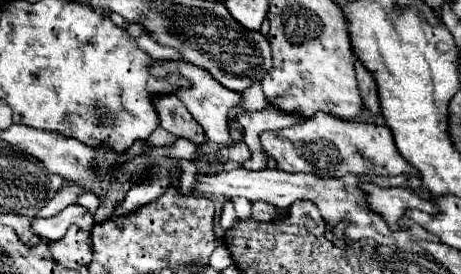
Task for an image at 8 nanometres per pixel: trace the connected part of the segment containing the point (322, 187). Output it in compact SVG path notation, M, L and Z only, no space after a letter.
M237 168L237 170L231 170L231 172L223 170L223 172L217 172L217 174L211 174L211 176L197 176L195 190L199 194L223 194L225 198L243 196L243 198L247 198L251 202L263 200L263 202L273 204L277 208L289 208L289 204L293 204L295 200L311 200L319 208L323 220L329 222L331 226L339 224L343 218L349 220L349 226L345 228L345 238L347 240L365 240L365 238L371 238L371 240L375 240L379 244L397 246L403 252L411 252L413 246L417 246L417 240L421 240L421 238L427 238L427 240L433 240L433 242L439 240L437 236L421 230L409 218L401 218L405 222L403 224L405 228L391 230L387 226L387 222L377 212L373 212L367 206L367 194L361 190L361 182L374 182L384 188L398 187L406 185L407 177L405 175L380 177L345 174L343 178L319 178L319 176L313 176L313 174L289 174L289 172L271 170L271 168L265 168L265 170L259 170L259 172L249 172L245 168Z

